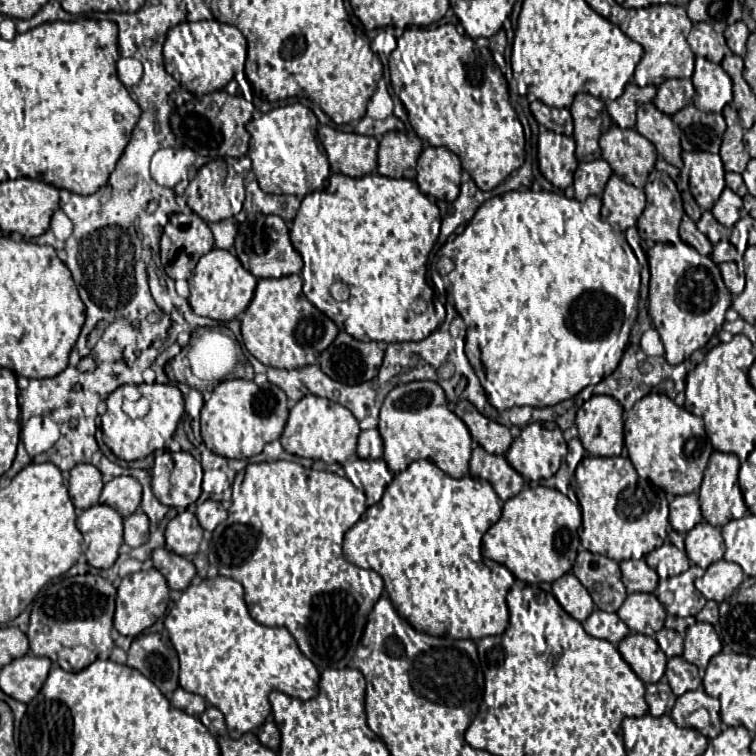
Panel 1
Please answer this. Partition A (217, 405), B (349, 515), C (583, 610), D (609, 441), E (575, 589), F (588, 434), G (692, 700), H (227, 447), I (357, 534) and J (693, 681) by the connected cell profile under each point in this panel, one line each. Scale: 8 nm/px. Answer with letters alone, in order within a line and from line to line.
A H
B
C E
D F
G
I
J

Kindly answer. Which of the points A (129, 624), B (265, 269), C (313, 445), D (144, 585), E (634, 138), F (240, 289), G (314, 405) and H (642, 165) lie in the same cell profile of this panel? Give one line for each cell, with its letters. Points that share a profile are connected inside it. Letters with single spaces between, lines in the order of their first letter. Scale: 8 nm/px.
A D
B
C G
E H
F

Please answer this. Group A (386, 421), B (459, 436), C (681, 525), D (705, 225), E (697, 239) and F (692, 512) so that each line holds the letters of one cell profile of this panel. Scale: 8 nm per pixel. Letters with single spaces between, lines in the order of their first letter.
A B
C F
D
E

